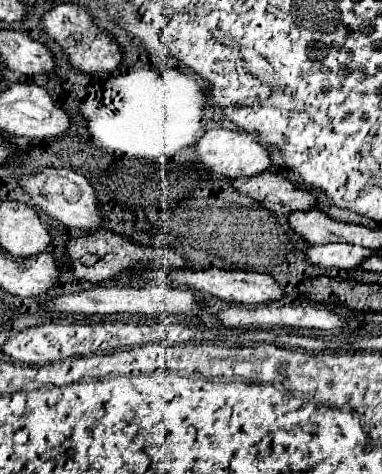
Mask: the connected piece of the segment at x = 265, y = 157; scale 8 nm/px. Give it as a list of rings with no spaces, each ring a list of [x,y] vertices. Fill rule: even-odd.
[[[212,129],[204,133],[198,143],[196,143],[196,153],[200,161],[214,173],[226,175],[230,179],[238,177],[254,177],[258,173],[264,173],[272,167],[272,159],[266,147],[258,143],[258,139],[250,133],[240,133],[240,131],[230,131],[230,129]]]

